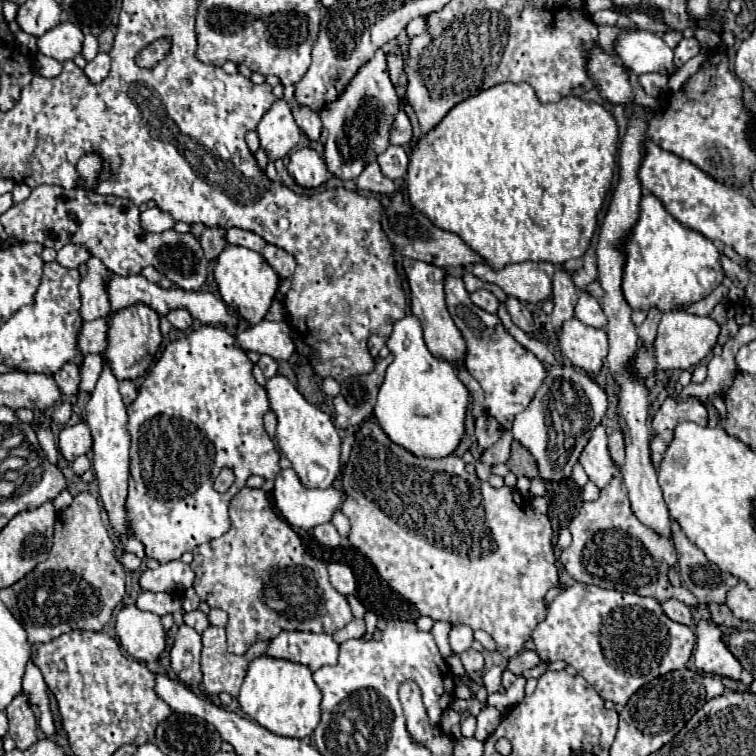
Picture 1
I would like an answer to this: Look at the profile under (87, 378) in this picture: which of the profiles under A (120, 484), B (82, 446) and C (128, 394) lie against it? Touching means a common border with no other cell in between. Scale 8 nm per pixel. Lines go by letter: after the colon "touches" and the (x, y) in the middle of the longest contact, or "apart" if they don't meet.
A: touches (99, 378)
B: apart
C: apart

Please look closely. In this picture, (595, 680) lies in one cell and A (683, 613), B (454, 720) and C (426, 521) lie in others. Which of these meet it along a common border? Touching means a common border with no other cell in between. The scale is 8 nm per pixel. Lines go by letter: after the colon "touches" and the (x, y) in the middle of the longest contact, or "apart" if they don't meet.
A: touches (672, 619)
B: apart
C: touches (538, 623)

